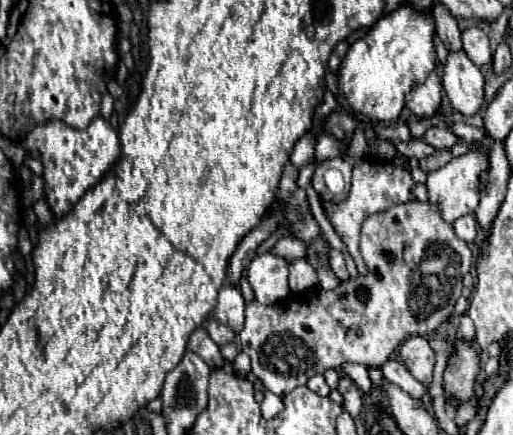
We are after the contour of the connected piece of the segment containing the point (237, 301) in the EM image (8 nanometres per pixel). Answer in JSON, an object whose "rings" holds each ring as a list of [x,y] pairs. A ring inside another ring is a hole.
{"rings":[[[224,286],[218,294],[218,304],[214,308],[218,322],[230,326],[230,330],[240,332],[244,326],[244,298],[238,288]]]}

